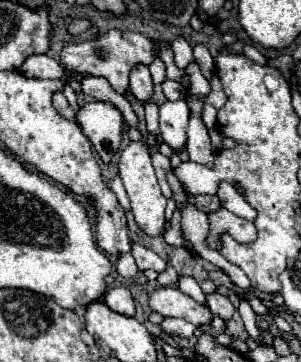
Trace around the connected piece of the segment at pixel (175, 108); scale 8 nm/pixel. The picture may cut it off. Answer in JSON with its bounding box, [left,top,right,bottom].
[159,100,189,152]

